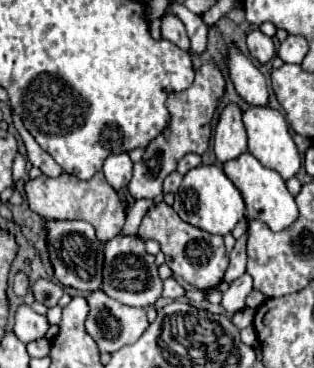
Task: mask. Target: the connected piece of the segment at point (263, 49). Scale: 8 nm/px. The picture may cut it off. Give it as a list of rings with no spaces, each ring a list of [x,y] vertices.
[[[259,29],[247,33],[247,47],[249,47],[249,53],[255,59],[259,59],[259,63],[267,63],[275,55],[273,39],[267,37],[265,33],[261,33]]]

